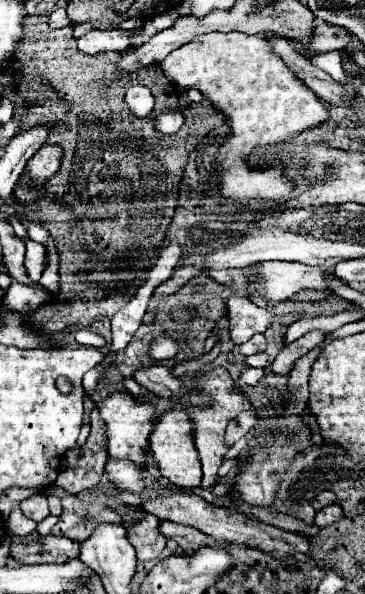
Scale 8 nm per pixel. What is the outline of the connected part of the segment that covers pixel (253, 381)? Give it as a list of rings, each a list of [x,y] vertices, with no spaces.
[[[247,367],[241,377],[239,377],[239,385],[237,385],[237,391],[243,391],[245,385],[257,385],[259,379],[263,377],[265,373],[261,369],[253,369],[253,367]]]

